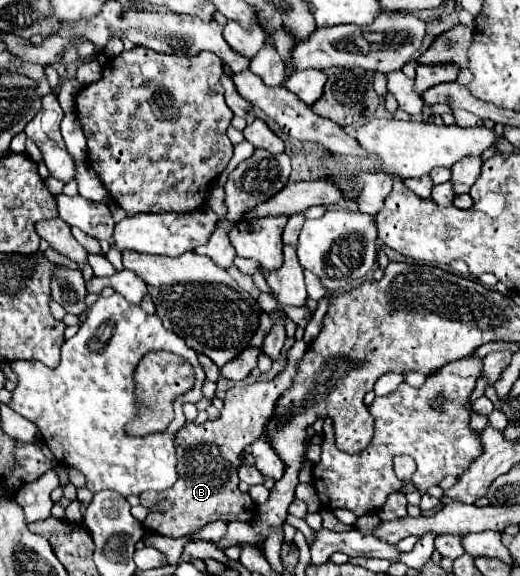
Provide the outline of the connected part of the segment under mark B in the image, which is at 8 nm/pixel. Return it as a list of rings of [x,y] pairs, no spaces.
[[[295,341],[289,351],[285,371],[273,381],[253,383],[249,387],[235,387],[235,391],[227,393],[227,407],[223,407],[221,415],[215,421],[205,421],[201,425],[185,423],[183,429],[175,435],[177,447],[177,481],[175,487],[157,495],[157,499],[141,499],[143,507],[155,507],[159,501],[169,499],[173,505],[169,511],[151,509],[145,519],[145,529],[151,529],[165,537],[183,537],[195,529],[211,521],[251,521],[253,519],[253,501],[247,493],[239,491],[237,469],[241,467],[241,455],[247,445],[251,445],[265,431],[265,425],[271,421],[271,413],[275,415],[275,403],[285,389],[291,387],[297,375],[297,367],[307,351],[307,345]]]

